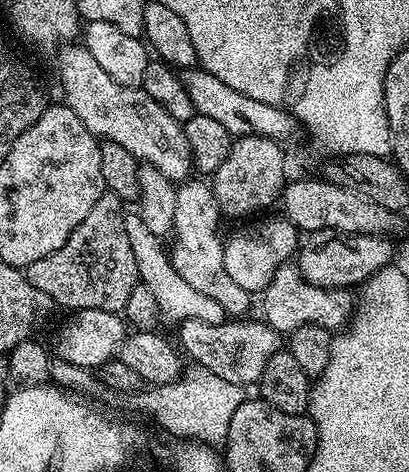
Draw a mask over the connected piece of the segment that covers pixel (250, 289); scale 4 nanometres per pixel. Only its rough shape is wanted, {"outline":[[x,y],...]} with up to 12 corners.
{"outline":[[287,216],[223,242],[226,272],[263,294],[302,237]]}

